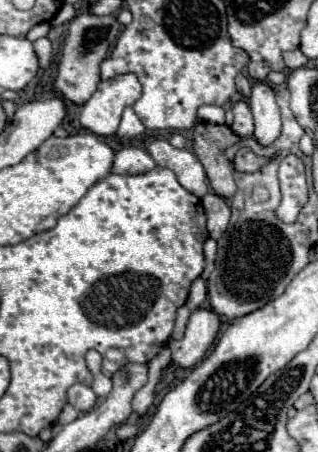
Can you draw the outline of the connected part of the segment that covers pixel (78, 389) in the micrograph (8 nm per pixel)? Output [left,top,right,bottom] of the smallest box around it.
[67,384,97,412]

